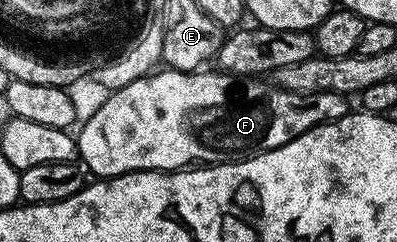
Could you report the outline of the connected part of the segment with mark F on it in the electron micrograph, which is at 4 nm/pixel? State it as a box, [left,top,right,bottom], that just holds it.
[77,70,349,178]

